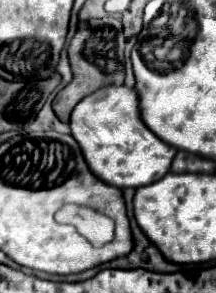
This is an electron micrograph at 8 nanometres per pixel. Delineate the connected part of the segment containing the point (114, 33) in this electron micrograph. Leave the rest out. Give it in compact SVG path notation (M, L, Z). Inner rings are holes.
M81 26L69 44L69 62L71 62L71 70L73 70L73 80L61 92L57 92L57 96L53 100L53 110L55 110L57 118L61 118L63 122L69 122L71 110L77 106L77 102L81 102L85 96L89 96L95 90L99 90L101 86L105 86L109 82L109 76L111 76L111 84L123 84L125 36L121 30L109 30L107 36L103 36L103 32L105 30L93 32L87 26ZM91 42L97 42L97 44L91 44Z

